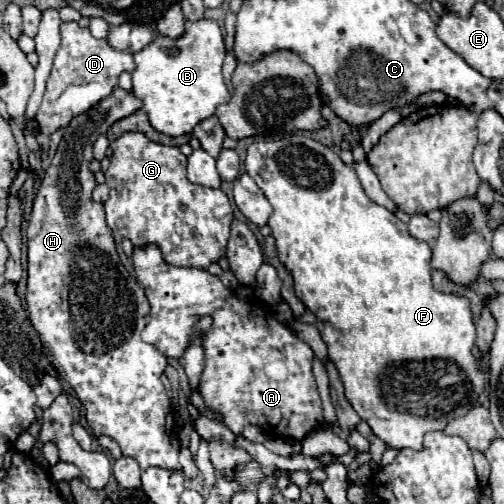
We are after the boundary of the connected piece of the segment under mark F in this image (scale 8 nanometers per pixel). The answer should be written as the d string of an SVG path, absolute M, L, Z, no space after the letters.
M292 133L286 135L278 141L256 141L248 147L248 155L246 155L246 173L256 181L256 185L262 189L262 193L266 195L266 199L270 201L270 205L274 207L274 213L268 221L270 229L272 229L272 237L276 239L276 249L278 249L278 259L284 263L284 267L290 271L292 279L294 279L294 293L296 297L306 305L306 309L310 309L316 315L316 327L324 339L324 343L328 345L328 355L330 361L334 363L334 367L340 373L340 379L344 383L344 393L346 399L350 401L350 405L354 407L354 411L360 415L362 421L366 421L372 429L372 433L382 439L386 443L386 447L392 449L422 449L422 439L428 431L442 431L448 421L454 421L456 417L462 417L464 413L468 413L468 409L472 407L472 403L478 399L478 395L484 389L484 373L480 371L476 357L472 355L472 347L474 347L474 339L476 339L476 329L472 323L472 313L470 313L470 301L466 297L456 297L456 295L444 295L432 289L430 283L430 257L432 251L428 247L428 243L424 241L416 241L410 233L408 227L394 215L388 213L388 209L372 203L352 165L346 165L338 153L334 153L330 147Z

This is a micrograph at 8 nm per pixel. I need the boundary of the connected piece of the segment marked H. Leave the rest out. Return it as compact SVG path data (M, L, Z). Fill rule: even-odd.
M120 87L114 89L112 97L106 97L104 101L100 101L100 105L92 107L88 113L82 113L80 117L74 117L72 123L66 127L64 131L64 137L58 145L58 151L52 159L52 165L46 169L44 173L44 179L36 191L36 199L34 199L34 209L32 209L32 215L30 215L30 221L28 221L28 229L26 229L26 237L28 237L28 289L26 289L26 307L28 307L28 317L30 317L30 323L34 325L34 329L40 333L40 339L42 339L42 345L48 353L48 359L50 363L54 365L54 369L58 371L58 375L62 379L66 379L70 383L70 387L76 391L78 399L82 401L84 409L86 409L86 421L92 429L92 433L96 437L110 437L114 439L120 449L122 449L122 455L126 457L134 457L140 465L140 469L148 469L148 467L160 467L160 469L170 469L170 471L178 471L180 469L180 463L178 463L178 453L180 453L180 443L178 443L178 435L174 435L174 417L172 417L172 407L170 407L170 397L160 381L160 375L164 373L164 367L166 367L166 357L152 345L144 343L142 341L142 331L148 323L148 315L150 315L150 305L148 305L148 299L146 299L146 293L144 293L144 287L128 273L128 269L122 265L120 257L118 257L118 251L116 251L116 243L114 243L114 237L112 237L112 231L108 229L106 225L106 217L104 217L104 207L96 201L92 201L92 189L96 187L96 179L92 175L92 171L88 169L88 163L94 159L92 157L92 145L94 141L98 139L98 135L106 133L112 123L116 123L118 119L122 117L128 117L132 115L134 111L140 109L140 99L134 97L134 93L126 93L122 91Z

